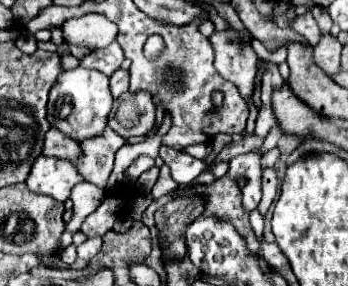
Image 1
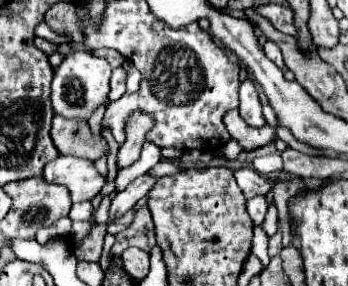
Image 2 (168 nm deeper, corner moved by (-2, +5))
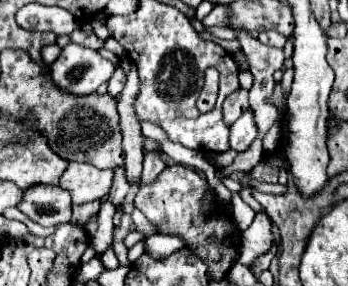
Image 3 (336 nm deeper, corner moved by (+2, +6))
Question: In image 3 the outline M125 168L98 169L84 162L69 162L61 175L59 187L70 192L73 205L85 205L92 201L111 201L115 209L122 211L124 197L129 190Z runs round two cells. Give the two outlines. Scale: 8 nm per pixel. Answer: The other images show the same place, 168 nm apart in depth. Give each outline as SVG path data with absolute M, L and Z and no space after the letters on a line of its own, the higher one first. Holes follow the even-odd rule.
M69 162L59 187L70 192L73 205L85 205L96 200L103 202L110 194L113 179L113 170L98 169L84 162Z
M120 167L113 169L113 172L113 184L112 188L110 188L110 194L107 195L106 200L111 201L115 209L122 211L122 203L124 203L124 197L126 197L129 190L129 182L126 181L127 178L125 177L125 168Z

